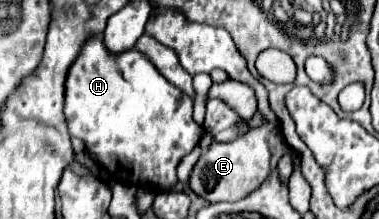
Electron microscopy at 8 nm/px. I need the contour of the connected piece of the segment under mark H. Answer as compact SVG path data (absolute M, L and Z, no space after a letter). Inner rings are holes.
M101 38L83 46L67 74L65 118L69 134L81 138L97 164L123 184L147 184L161 192L177 184L179 162L203 136L203 128L193 122L191 110L193 100L169 84L139 50L113 56Z

